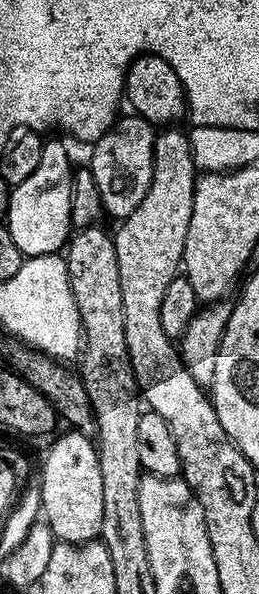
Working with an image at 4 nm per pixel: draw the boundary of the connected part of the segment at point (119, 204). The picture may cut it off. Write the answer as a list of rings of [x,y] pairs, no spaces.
[[[136,115],[128,116],[114,121],[112,127],[92,146],[93,158],[87,161],[101,196],[102,210],[116,219],[131,215],[131,211],[143,203],[143,195],[147,195],[147,187],[151,187],[153,148],[157,138],[151,122]]]

